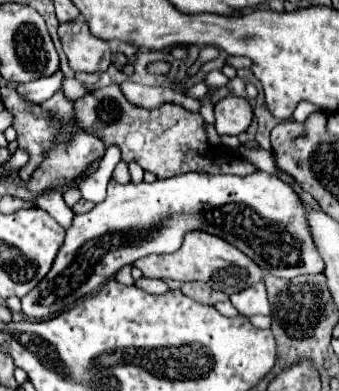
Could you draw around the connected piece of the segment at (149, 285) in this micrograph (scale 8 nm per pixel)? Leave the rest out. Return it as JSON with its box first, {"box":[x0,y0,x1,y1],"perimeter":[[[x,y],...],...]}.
{"box":[136,278,170,294],"perimeter":[[[150,278],[138,280],[136,286],[142,288],[142,290],[146,290],[146,292],[150,292],[150,294],[166,294],[170,290],[170,286],[164,280],[150,280]]]}

